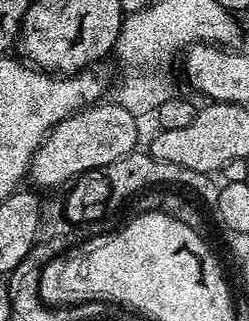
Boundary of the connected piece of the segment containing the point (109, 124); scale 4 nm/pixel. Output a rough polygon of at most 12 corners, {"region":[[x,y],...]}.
{"region":[[89,105],[45,136],[27,177],[45,189],[116,166],[138,118]]}

